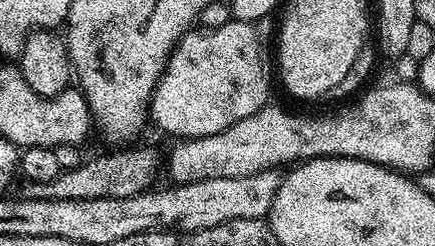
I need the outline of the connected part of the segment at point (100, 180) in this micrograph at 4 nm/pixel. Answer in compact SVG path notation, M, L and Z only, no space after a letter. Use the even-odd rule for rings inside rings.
M153 147L133 149L115 149L111 155L101 155L98 159L86 158L75 169L62 171L51 181L46 183L29 183L23 191L26 199L58 199L71 201L72 199L102 199L103 197L135 197L150 190L157 179L157 170L162 170L163 159L157 156Z

